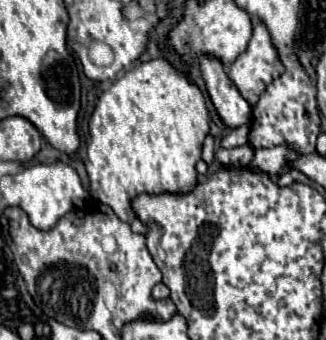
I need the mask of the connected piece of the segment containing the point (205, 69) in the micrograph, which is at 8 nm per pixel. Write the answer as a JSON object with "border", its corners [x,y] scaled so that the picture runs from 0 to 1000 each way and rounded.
{"border":[[[617,165],[617,212],[635,247],[641,288],[696,376],[733,376],[764,365],[770,312],[745,294],[690,218],[690,194],[647,165]]]}

